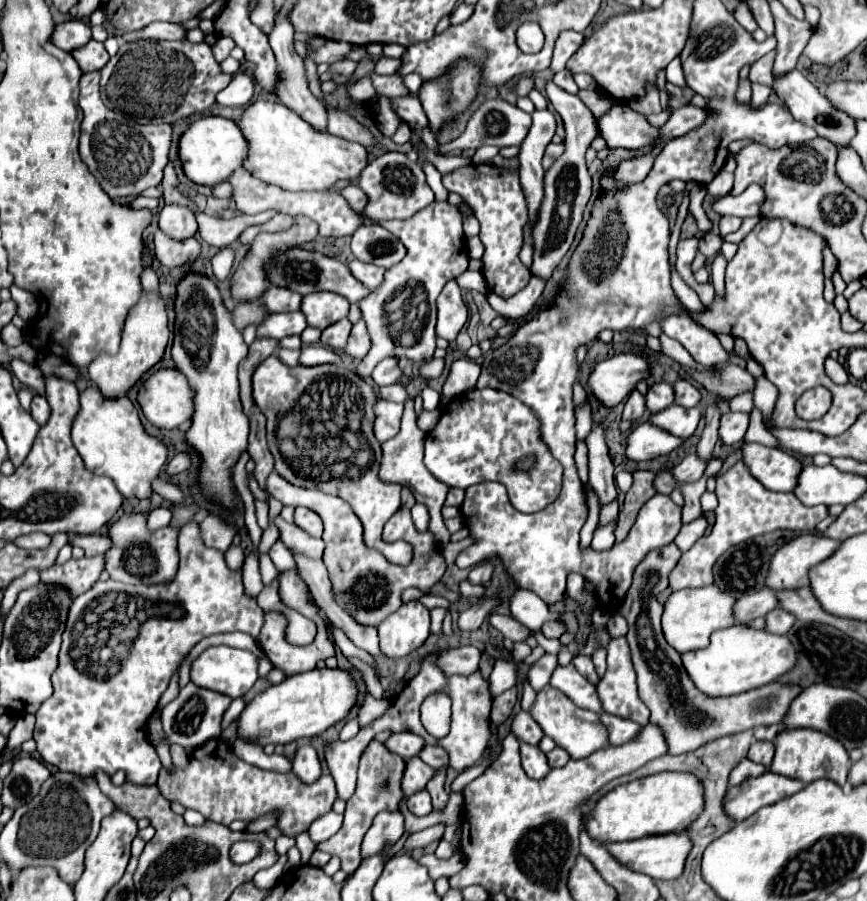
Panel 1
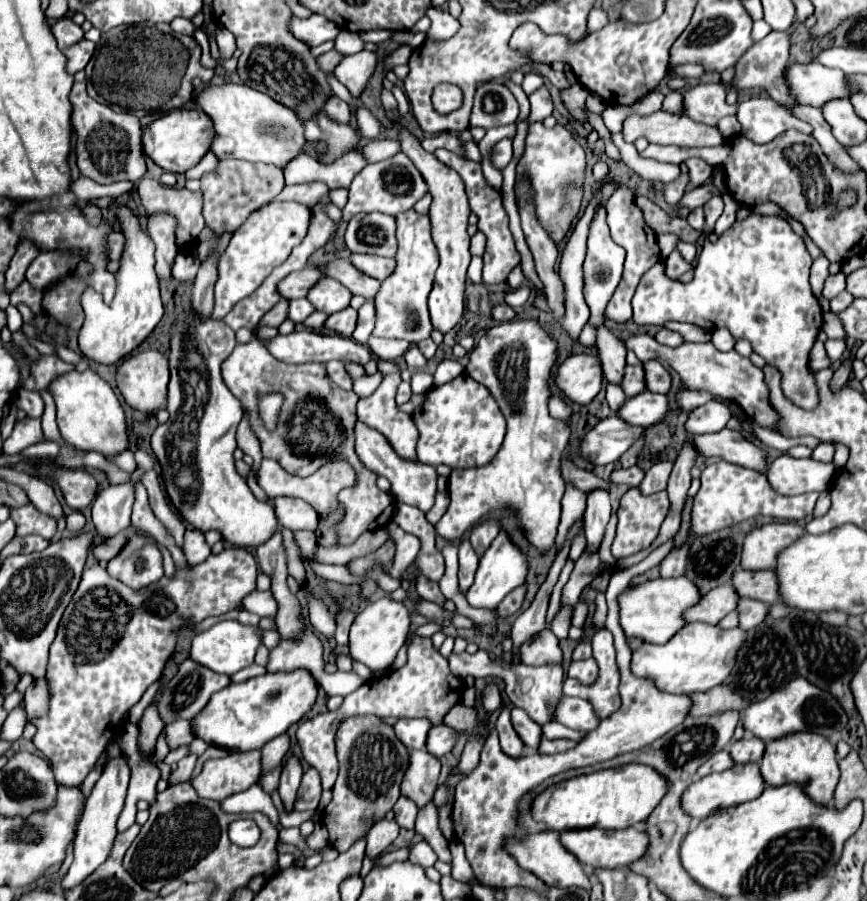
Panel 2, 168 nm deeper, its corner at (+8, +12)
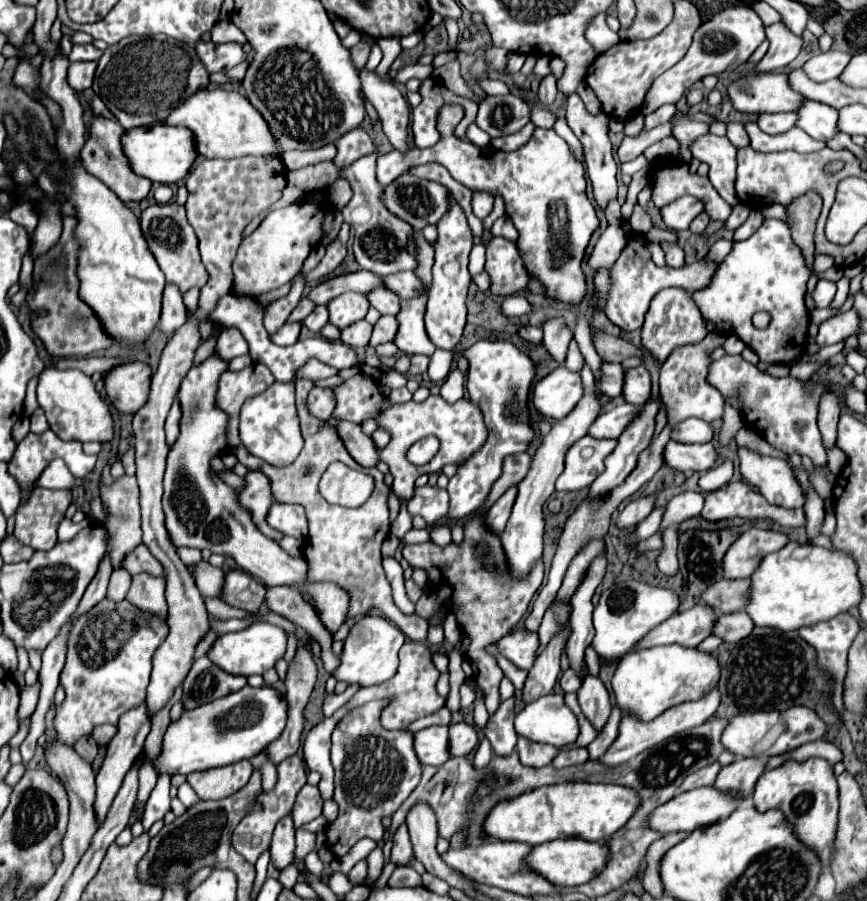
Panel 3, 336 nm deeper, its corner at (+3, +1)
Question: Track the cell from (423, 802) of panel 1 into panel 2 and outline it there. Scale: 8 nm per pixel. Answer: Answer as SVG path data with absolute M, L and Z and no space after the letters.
M400 797L394 805L394 813L396 813L396 821L402 829L414 829L414 821L416 821L416 813L418 813L418 807L414 805L414 801L410 801L408 797Z

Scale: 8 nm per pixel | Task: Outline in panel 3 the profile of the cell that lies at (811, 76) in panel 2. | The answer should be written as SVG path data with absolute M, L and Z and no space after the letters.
M785 72L741 76L727 86L727 98L735 110L747 114L795 112L803 102L803 96L789 88Z

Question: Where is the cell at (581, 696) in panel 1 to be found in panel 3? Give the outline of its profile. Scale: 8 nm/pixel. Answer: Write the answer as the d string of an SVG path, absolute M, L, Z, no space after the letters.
M511 630L503 638L497 640L497 650L507 660L511 660L515 666L529 670L535 662L535 650L537 650L537 634L523 630Z

